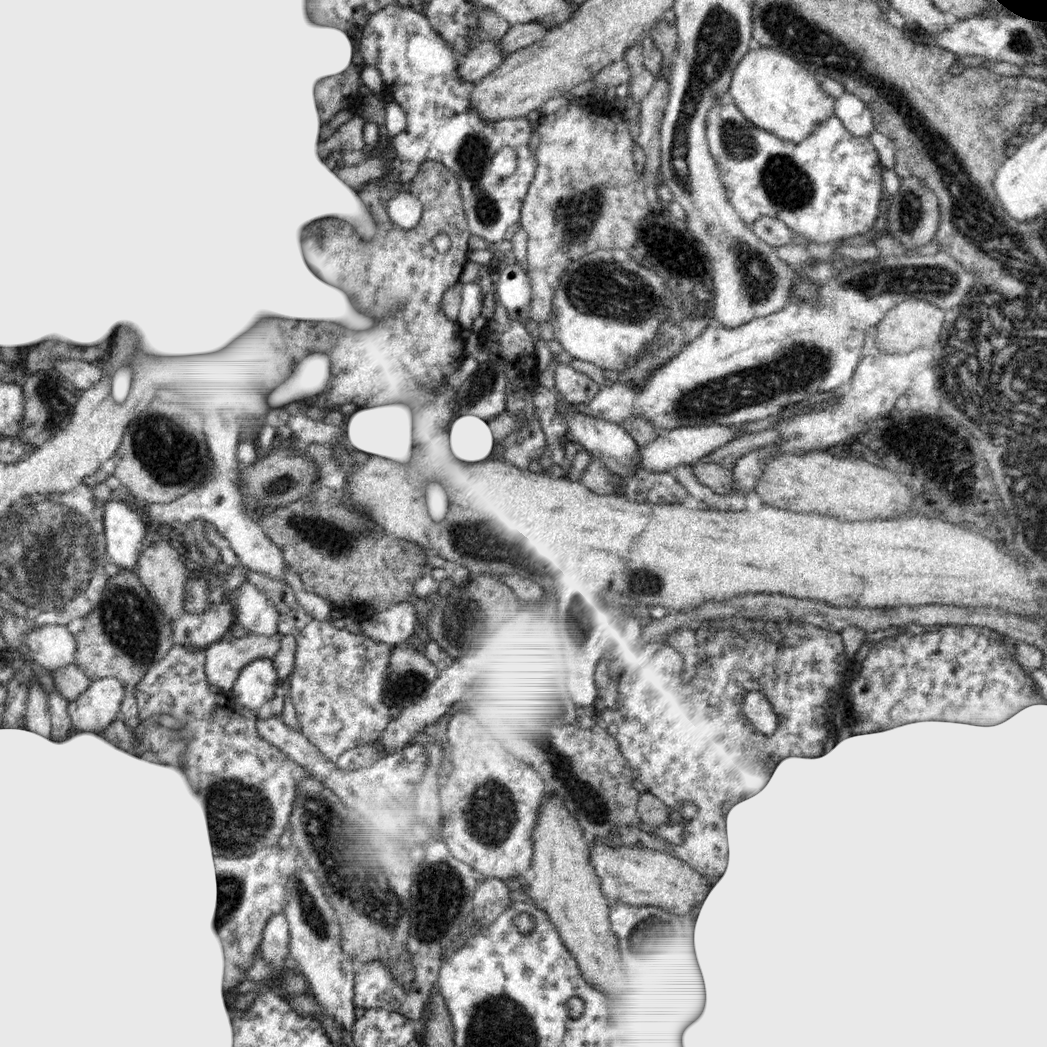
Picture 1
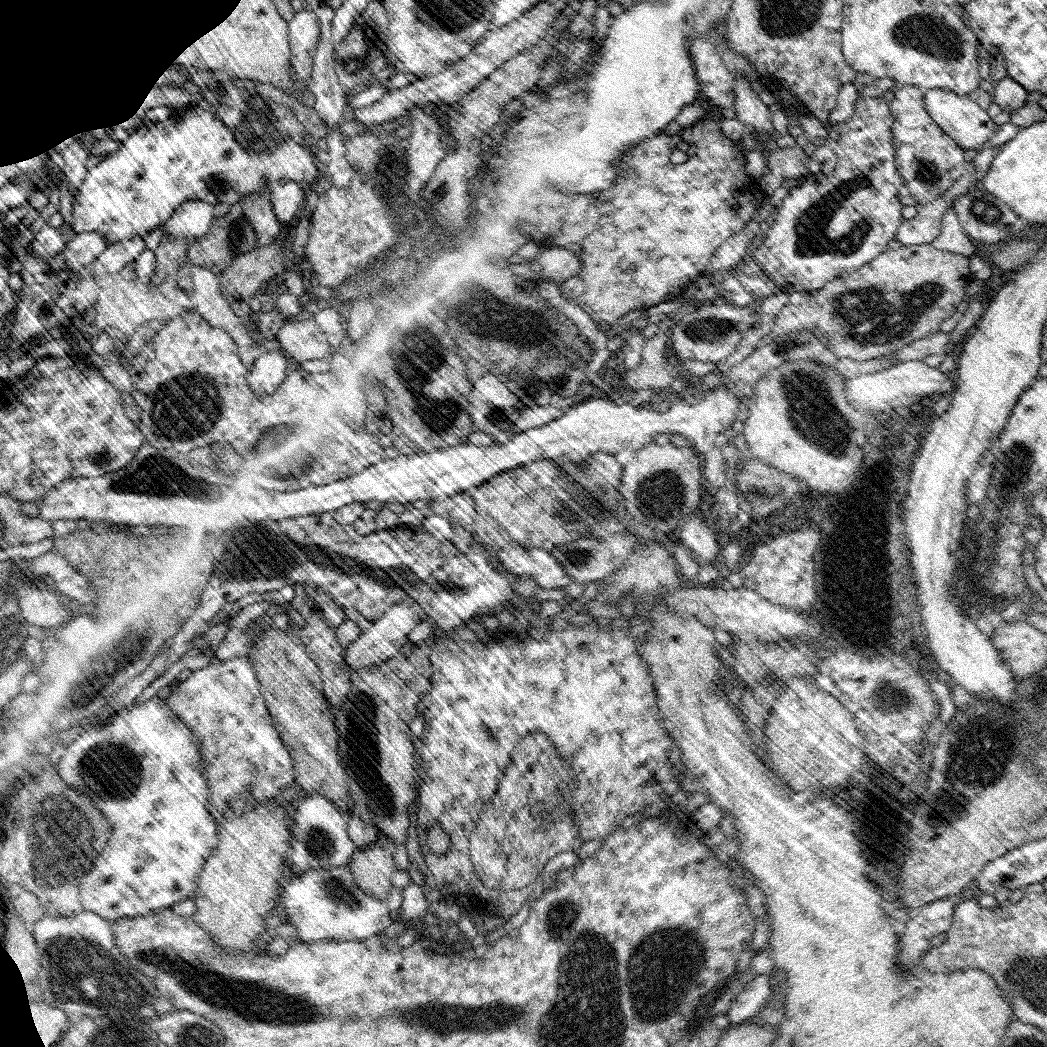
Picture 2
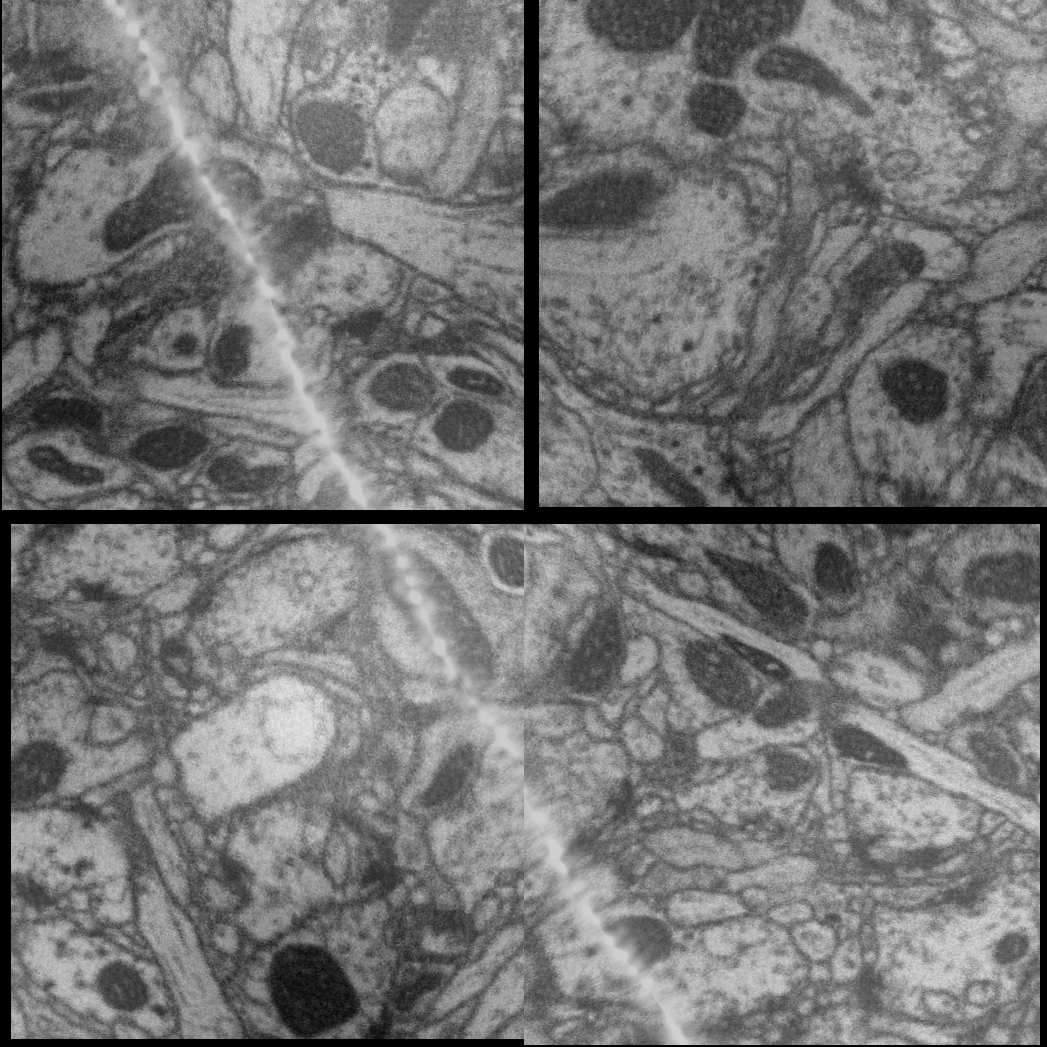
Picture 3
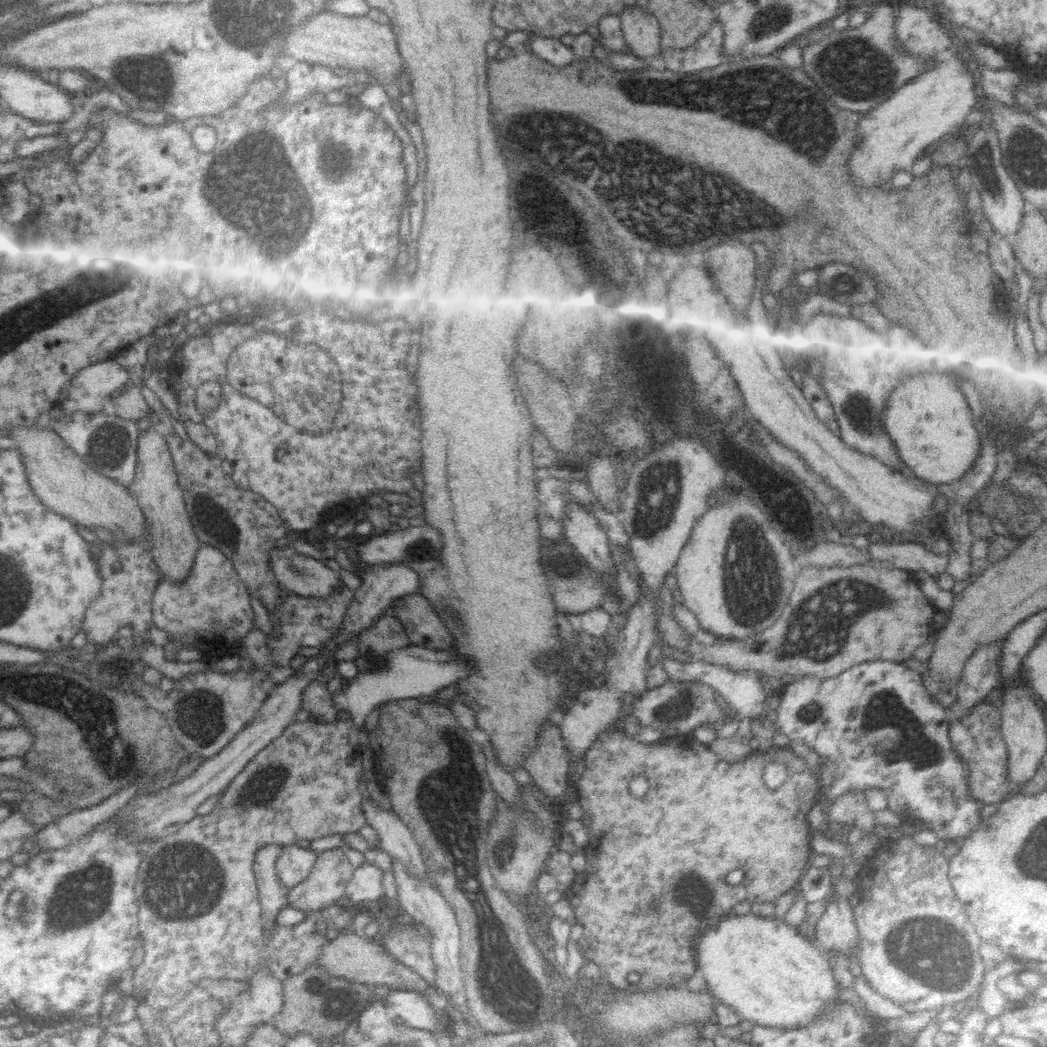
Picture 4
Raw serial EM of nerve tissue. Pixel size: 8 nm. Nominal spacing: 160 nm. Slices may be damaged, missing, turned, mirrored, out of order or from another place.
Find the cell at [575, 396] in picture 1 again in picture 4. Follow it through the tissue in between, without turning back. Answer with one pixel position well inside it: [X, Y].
[836, 619]

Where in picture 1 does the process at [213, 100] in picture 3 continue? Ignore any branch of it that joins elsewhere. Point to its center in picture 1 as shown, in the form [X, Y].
[915, 322]

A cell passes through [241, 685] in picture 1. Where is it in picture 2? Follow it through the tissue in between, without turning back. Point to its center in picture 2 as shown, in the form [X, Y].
[264, 375]

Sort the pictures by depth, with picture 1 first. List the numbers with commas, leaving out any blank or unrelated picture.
1, 4, 2, 3

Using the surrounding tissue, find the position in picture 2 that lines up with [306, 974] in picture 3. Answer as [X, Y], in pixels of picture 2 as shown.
[458, 2]

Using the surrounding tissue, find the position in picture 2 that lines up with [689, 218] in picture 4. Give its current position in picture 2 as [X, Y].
[1003, 697]

